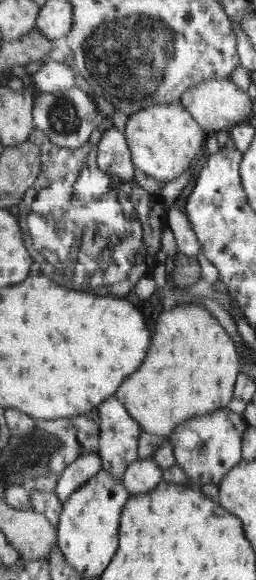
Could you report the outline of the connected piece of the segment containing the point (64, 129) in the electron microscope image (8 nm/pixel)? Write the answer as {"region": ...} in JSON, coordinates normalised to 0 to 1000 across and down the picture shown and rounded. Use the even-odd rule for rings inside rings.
{"region":[[[270,150],[223,160],[152,159],[133,186],[133,207],[145,221],[176,228],[199,243],[277,259],[344,250],[363,224],[418,217],[410,198],[379,186],[363,169],[305,150]]]}

